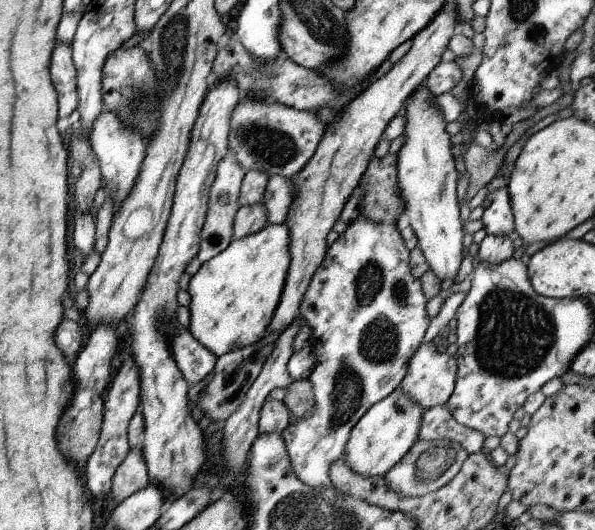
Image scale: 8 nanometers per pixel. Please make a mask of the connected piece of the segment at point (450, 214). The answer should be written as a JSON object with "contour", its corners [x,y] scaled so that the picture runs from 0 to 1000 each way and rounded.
{"contour":[[[709,155],[681,198],[681,242],[672,283],[667,285],[667,347],[681,385],[681,419],[689,421],[721,504],[743,528],[763,530],[776,496],[776,447],[782,436],[773,415],[766,370],[770,321],[763,309],[761,272],[750,245],[750,223],[728,192],[728,175]]]}

